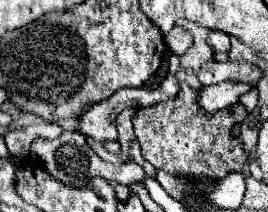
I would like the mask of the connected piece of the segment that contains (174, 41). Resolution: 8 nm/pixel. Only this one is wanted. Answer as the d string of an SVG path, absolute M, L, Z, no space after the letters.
M174 26L164 38L169 49L188 49L193 43L191 34L178 26Z

